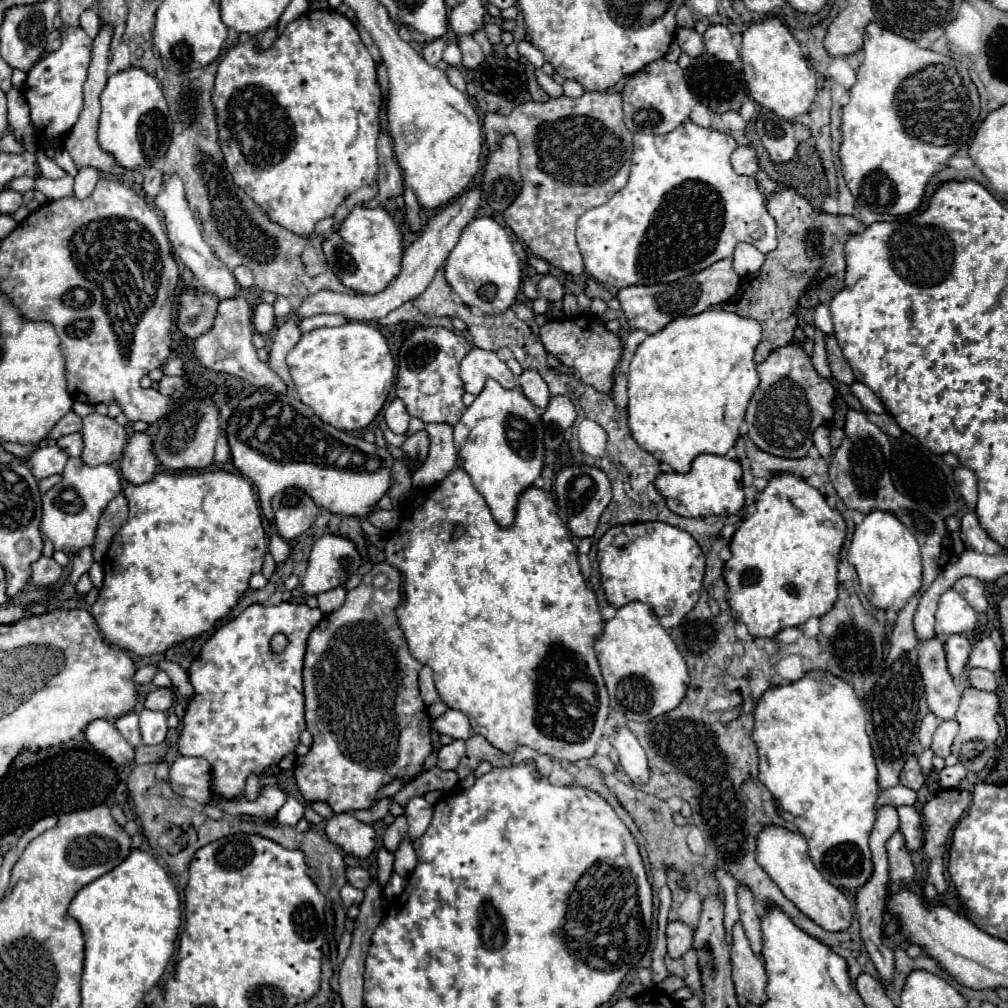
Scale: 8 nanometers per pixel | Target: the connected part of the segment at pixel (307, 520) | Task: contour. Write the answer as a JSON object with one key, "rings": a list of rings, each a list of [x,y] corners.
{"rings":[[[288,488],[272,498],[272,512],[280,536],[284,540],[294,540],[312,526],[320,508],[306,492],[298,488]]]}

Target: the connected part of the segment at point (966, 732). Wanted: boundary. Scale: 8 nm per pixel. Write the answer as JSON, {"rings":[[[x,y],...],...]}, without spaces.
{"rings":[[[976,688],[964,690],[960,708],[956,712],[956,722],[960,724],[960,732],[952,744],[952,754],[958,756],[958,760],[966,766],[966,770],[978,772],[988,764],[988,760],[994,758],[996,738],[1000,732],[1000,728],[994,720],[996,714],[998,714],[998,696],[994,692],[984,692],[984,690],[976,690]]]}

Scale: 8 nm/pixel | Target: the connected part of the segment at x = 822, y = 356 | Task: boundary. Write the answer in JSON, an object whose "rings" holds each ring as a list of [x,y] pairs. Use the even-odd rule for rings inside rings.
{"rings":[[[816,330],[816,344],[814,344],[814,356],[812,356],[812,364],[816,368],[816,372],[822,378],[832,378],[832,370],[828,364],[828,354],[826,354],[826,342],[820,330]]]}

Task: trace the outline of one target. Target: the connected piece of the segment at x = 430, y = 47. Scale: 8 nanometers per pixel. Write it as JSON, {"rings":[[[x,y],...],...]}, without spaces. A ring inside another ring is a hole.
{"rings":[[[436,38],[432,42],[428,42],[424,48],[422,48],[422,56],[428,64],[436,66],[440,60],[442,60],[442,52],[446,48],[446,40],[444,38]]]}

